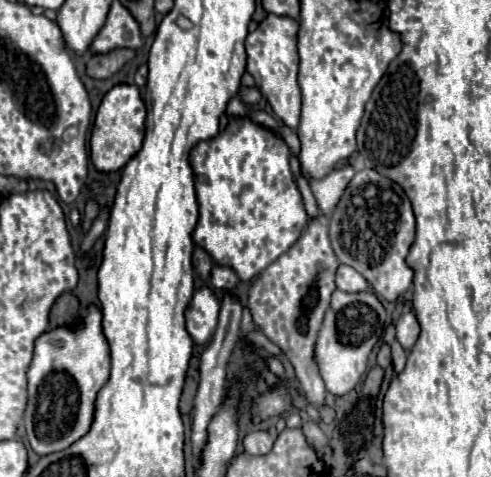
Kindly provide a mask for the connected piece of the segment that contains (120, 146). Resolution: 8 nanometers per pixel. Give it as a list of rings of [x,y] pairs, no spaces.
[[[116,85],[106,93],[96,111],[90,137],[90,159],[100,173],[114,173],[124,169],[126,163],[140,151],[144,139],[144,119],[146,107],[136,85]]]

